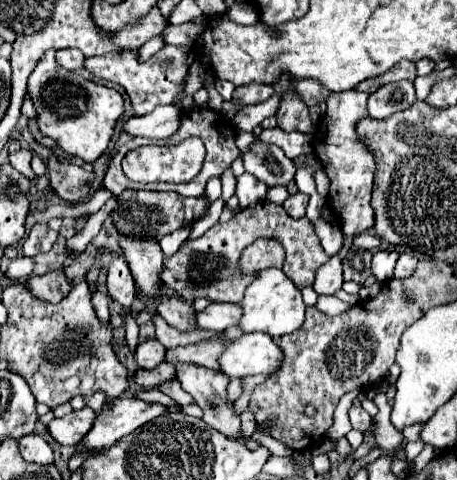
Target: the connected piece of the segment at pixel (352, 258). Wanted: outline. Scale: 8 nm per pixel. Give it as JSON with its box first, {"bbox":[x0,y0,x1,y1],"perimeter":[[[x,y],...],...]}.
{"bbox":[343,249,371,285],"perimeter":[[[351,249],[351,253],[343,253],[343,277],[345,281],[355,281],[359,285],[363,285],[363,281],[371,275],[371,251],[363,251],[363,249]]]}

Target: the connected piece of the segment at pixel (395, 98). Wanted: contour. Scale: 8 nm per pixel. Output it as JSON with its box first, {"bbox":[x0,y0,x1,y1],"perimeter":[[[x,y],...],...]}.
{"bbox":[367,79,415,119],"perimeter":[[[403,79],[397,83],[387,83],[369,95],[369,101],[367,101],[369,117],[387,119],[397,111],[411,107],[413,101],[415,101],[415,89],[411,81]]]}

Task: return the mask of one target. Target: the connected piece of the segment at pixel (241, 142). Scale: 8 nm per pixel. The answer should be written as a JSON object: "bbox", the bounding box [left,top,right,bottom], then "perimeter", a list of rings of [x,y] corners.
{"bbox":[235,131,255,154],"perimeter":[[[243,131],[237,132],[235,143],[238,149],[241,151],[241,154],[247,151],[249,145],[254,141],[254,139],[255,136],[253,135],[252,132],[243,132]]]}

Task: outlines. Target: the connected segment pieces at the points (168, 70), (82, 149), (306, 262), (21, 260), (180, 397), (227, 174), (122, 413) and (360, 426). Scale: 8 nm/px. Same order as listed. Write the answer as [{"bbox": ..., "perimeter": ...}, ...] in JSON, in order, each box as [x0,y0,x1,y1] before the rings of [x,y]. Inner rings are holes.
[{"bbox":[85,45,193,115],"perimeter":[[[165,45],[161,51],[157,51],[145,63],[141,63],[137,59],[137,51],[127,51],[125,55],[109,53],[109,55],[101,55],[101,57],[87,57],[85,67],[87,67],[87,71],[91,71],[93,75],[97,75],[101,79],[119,83],[127,91],[131,105],[133,105],[133,111],[137,115],[147,115],[149,111],[153,111],[159,105],[173,103],[175,95],[183,89],[181,79],[185,79],[185,71],[189,69],[191,61],[193,61],[191,47]]]},{"bbox":[27,51,123,163],"perimeter":[[[47,51],[29,77],[27,93],[37,111],[41,135],[57,141],[57,147],[87,163],[93,163],[109,145],[113,127],[123,115],[123,97],[119,91],[83,79],[77,71],[67,71],[55,63],[55,51]]]},{"bbox":[159,201,329,303],"perimeter":[[[261,201],[255,207],[241,209],[227,223],[217,223],[205,235],[185,241],[173,257],[163,259],[163,269],[161,269],[159,279],[163,285],[173,289],[185,301],[205,297],[211,301],[237,303],[243,295],[245,283],[249,283],[249,279],[253,279],[251,275],[237,275],[237,259],[241,257],[243,247],[247,247],[253,239],[259,239],[259,237],[281,239],[281,243],[287,251],[283,273],[299,289],[313,285],[317,269],[329,261],[329,255],[323,251],[323,247],[313,231],[313,223],[307,217],[293,219],[287,215],[287,211],[281,205]]]},{"bbox":[4,257,35,280],"perimeter":[[[17,257],[11,261],[4,276],[12,280],[28,279],[33,274],[34,266],[35,262],[32,258]]]},{"bbox":[159,379,193,405],"perimeter":[[[169,379],[169,381],[159,383],[159,391],[163,391],[165,395],[169,395],[173,401],[177,401],[177,403],[181,403],[181,405],[193,403],[193,397],[187,395],[187,393],[181,389],[181,383],[179,383],[177,379]]]},{"bbox":[221,169,235,201],"perimeter":[[[231,169],[229,171],[225,171],[221,178],[222,182],[222,195],[223,201],[229,201],[229,197],[233,197],[233,193],[235,193],[235,177],[233,177],[233,173],[231,173]]]},{"bbox":[81,397,165,451],"perimeter":[[[119,397],[113,403],[105,401],[95,425],[81,439],[81,451],[103,451],[115,445],[121,437],[165,413],[163,405],[149,405],[133,397]]]},{"bbox":[349,405,371,433],"perimeter":[[[353,405],[353,407],[349,409],[349,419],[351,419],[353,429],[365,433],[365,427],[369,427],[369,419],[371,419],[371,415],[367,415],[361,407],[355,407],[355,405]]]}]

